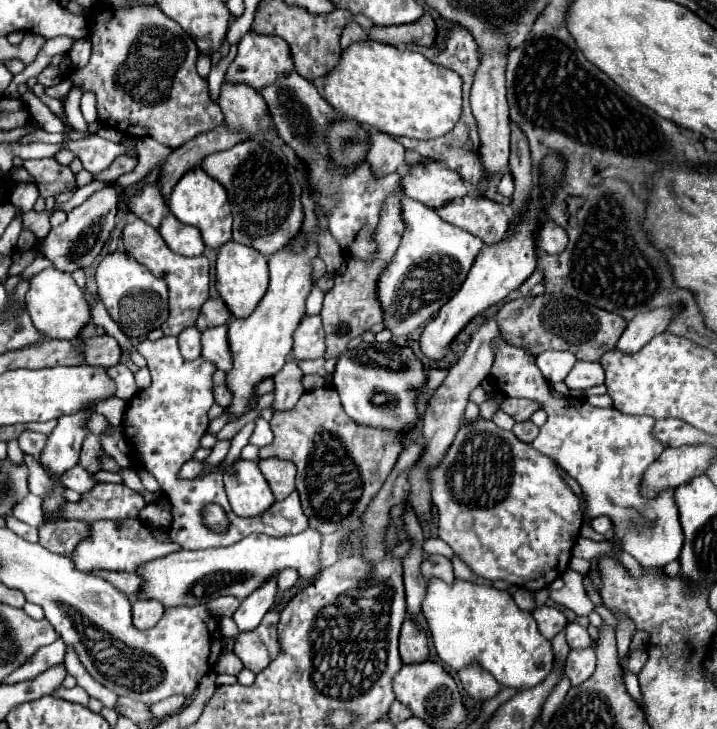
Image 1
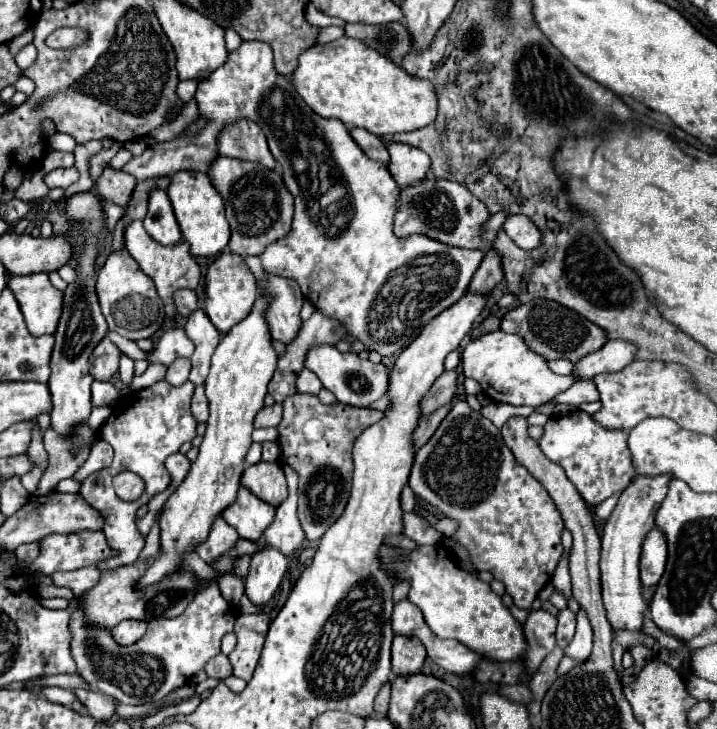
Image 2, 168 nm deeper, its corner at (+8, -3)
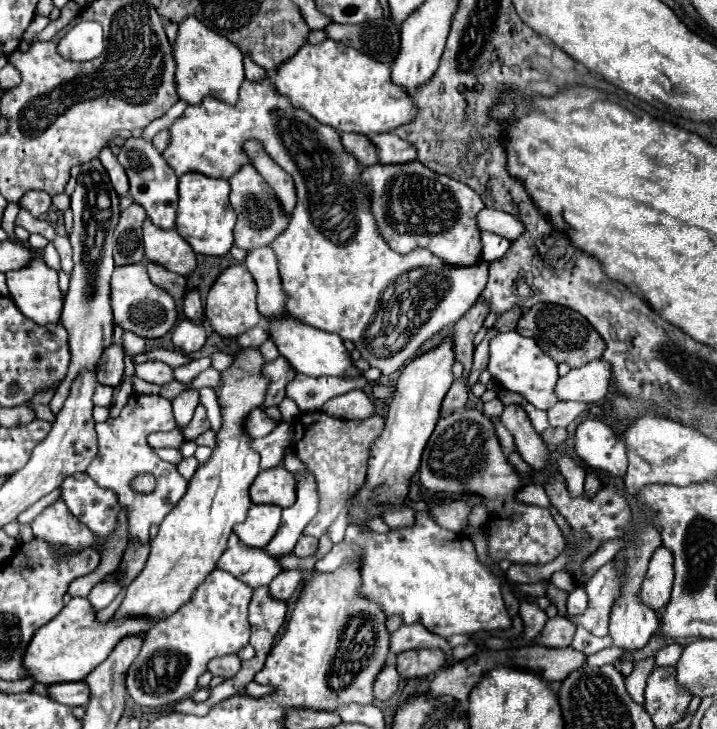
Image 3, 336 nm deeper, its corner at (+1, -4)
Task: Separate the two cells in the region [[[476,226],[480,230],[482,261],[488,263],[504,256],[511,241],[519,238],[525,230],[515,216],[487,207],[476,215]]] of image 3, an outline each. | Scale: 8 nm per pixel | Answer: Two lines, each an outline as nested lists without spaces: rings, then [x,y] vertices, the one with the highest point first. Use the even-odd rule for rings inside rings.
[[[487,207],[476,215],[476,226],[478,226],[480,233],[492,232],[510,241],[519,238],[525,230],[523,223],[519,222],[515,216]]]
[[[492,232],[480,233],[482,243],[482,261],[491,263],[505,255],[511,241]]]

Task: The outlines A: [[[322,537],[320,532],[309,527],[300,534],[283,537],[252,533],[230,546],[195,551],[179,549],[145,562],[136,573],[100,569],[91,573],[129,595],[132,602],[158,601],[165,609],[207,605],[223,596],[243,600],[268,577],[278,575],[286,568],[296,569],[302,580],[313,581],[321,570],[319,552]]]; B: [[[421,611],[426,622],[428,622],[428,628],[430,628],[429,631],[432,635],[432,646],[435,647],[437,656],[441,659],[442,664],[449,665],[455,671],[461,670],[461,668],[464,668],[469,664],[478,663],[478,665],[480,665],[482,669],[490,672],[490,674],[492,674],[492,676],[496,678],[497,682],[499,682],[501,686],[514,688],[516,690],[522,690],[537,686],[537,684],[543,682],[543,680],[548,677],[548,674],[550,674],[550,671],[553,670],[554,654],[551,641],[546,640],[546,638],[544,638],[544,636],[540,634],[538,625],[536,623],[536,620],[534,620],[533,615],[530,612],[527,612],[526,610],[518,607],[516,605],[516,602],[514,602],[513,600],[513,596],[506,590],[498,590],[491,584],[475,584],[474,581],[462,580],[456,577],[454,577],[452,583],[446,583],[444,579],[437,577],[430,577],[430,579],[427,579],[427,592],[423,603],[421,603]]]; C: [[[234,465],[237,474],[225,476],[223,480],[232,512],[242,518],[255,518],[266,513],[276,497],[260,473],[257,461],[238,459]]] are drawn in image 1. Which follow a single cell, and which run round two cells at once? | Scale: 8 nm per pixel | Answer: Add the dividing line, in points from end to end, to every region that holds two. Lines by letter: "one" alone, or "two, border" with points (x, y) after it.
A: two, border (136, 573), (140, 582), (129, 595)
B: one
C: one

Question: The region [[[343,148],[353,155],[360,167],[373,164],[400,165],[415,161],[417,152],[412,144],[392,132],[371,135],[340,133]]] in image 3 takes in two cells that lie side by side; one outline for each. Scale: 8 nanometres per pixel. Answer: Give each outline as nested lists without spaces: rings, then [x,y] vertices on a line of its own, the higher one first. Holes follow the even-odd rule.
[[[384,132],[370,136],[375,145],[378,163],[384,165],[400,165],[404,162],[415,161],[417,152],[412,144],[399,138],[392,132]]]
[[[340,133],[340,139],[343,148],[357,159],[360,167],[378,163],[376,148],[370,137],[357,133]]]

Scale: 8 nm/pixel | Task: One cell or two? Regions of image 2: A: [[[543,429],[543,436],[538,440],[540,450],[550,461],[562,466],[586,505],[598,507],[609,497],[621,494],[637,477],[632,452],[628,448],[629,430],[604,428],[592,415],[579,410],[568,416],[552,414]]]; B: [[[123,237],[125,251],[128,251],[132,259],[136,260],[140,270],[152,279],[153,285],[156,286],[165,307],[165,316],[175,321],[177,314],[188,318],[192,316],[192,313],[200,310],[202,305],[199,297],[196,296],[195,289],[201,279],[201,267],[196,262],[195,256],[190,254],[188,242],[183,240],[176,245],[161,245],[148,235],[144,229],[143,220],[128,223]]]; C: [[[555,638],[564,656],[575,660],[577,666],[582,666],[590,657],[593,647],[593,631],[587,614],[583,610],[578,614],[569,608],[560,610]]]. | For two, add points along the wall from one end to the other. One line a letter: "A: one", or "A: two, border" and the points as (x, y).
A: one
B: two, border (194, 290), (182, 288), (172, 295), (177, 313)
C: two, border (577, 614), (574, 636), (563, 650)

